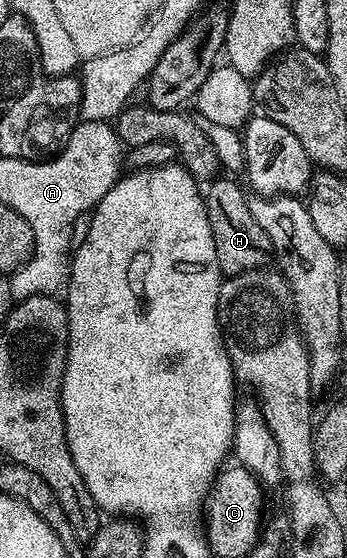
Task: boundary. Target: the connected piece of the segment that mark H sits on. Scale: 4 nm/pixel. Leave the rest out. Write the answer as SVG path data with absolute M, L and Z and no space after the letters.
M218 176L205 187L206 211L208 224L212 228L212 236L216 240L216 256L218 267L223 275L239 274L249 270L261 270L272 262L272 247L264 228L256 224L256 216L252 216L250 198L247 191L233 182L233 177Z

